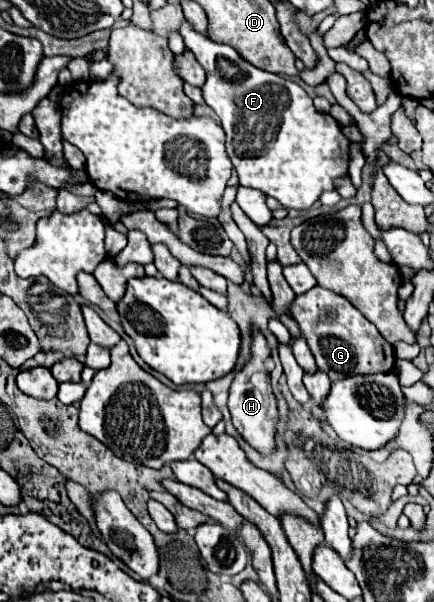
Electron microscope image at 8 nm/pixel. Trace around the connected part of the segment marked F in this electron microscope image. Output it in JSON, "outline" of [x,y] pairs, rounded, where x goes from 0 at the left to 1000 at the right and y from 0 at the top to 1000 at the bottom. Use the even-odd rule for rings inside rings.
{"outline":[[[426,33],[412,53],[426,66],[426,76],[440,80],[440,86],[454,93],[459,106],[477,120],[477,136],[463,143],[463,153],[472,169],[505,193],[509,209],[523,223],[523,256],[551,292],[551,309],[601,316],[615,326],[629,326],[652,346],[680,349],[717,346],[721,336],[730,336],[744,319],[767,316],[767,299],[800,289],[809,243],[809,236],[790,226],[776,199],[767,199],[758,189],[730,186],[721,166],[675,133],[578,110],[541,86],[541,80],[486,70],[472,56],[449,53],[449,47],[440,47],[440,40],[431,40]],[[505,103],[523,103],[528,110],[523,123],[505,113]]]}

